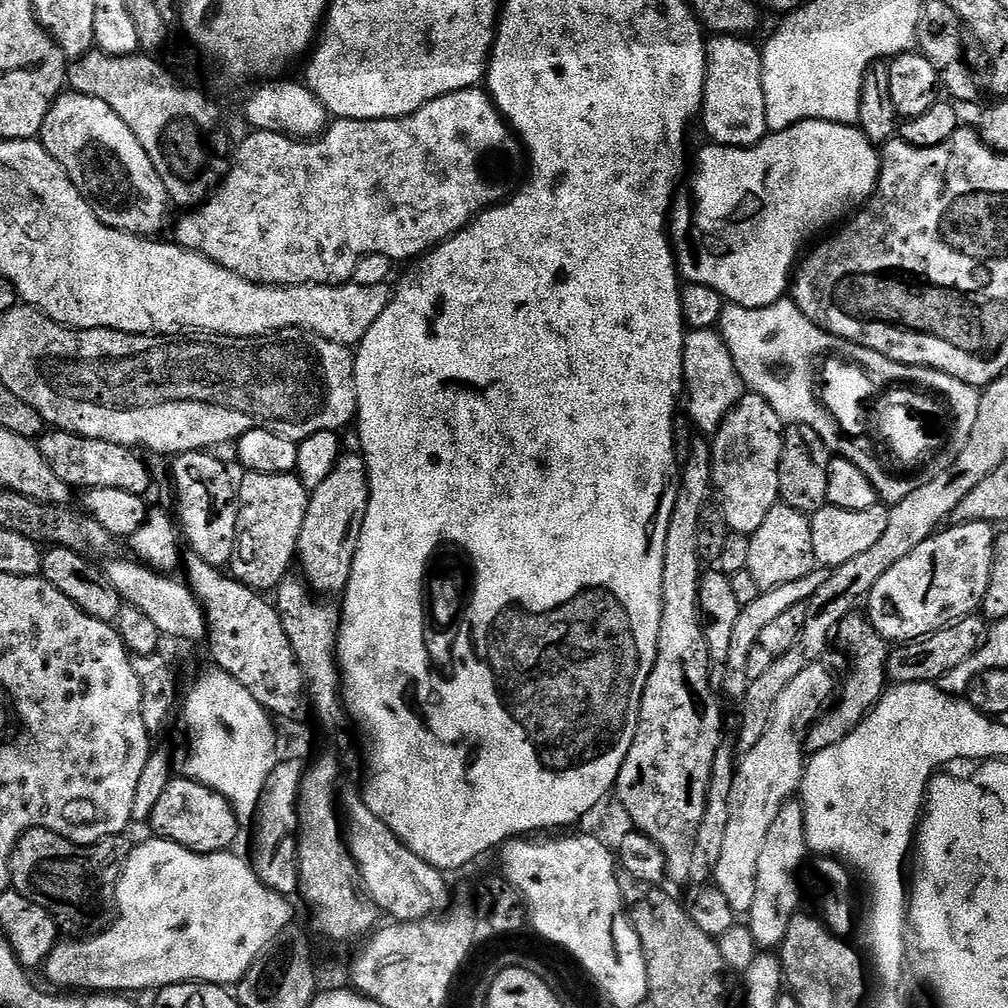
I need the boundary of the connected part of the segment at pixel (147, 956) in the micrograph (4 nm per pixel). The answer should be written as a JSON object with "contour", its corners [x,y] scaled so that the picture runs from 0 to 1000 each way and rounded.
{"contour":[[[156,829],[135,838],[128,844],[126,855],[123,857],[122,867],[119,868],[115,877],[115,891],[113,894],[113,912],[107,920],[94,929],[86,931],[73,931],[57,936],[51,946],[44,955],[44,963],[52,976],[57,976],[60,982],[86,982],[91,986],[135,986],[131,984],[143,984],[146,980],[158,982],[167,980],[171,976],[184,974],[197,974],[200,976],[216,976],[219,978],[233,978],[248,962],[253,952],[270,939],[283,925],[287,924],[290,913],[290,901],[285,897],[286,893],[273,880],[265,881],[257,873],[255,862],[245,852],[233,849],[233,844],[223,843],[220,845],[192,845],[185,840],[177,839],[176,836],[163,833]]]}

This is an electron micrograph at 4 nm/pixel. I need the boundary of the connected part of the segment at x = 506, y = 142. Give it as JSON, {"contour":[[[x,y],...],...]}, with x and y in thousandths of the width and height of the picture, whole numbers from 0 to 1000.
{"contour":[[[476,85],[459,87],[453,91],[442,93],[434,99],[428,99],[423,105],[419,105],[411,113],[397,115],[393,119],[338,119],[333,117],[325,123],[324,127],[321,128],[320,134],[314,138],[292,139],[288,136],[281,135],[278,132],[253,129],[247,130],[246,132],[248,132],[247,135],[234,147],[234,160],[229,160],[225,175],[218,180],[216,186],[209,191],[209,193],[207,193],[206,197],[203,198],[201,202],[197,203],[193,208],[184,209],[187,211],[176,220],[175,234],[173,234],[173,238],[174,241],[180,242],[182,246],[188,246],[199,250],[201,254],[206,254],[212,260],[216,260],[216,264],[224,264],[224,268],[228,268],[232,272],[236,272],[245,278],[251,278],[254,282],[343,282],[348,279],[351,268],[353,267],[353,261],[355,261],[361,254],[366,254],[367,252],[379,252],[383,256],[387,256],[390,260],[397,260],[397,258],[405,257],[405,259],[408,259],[410,256],[416,256],[420,254],[421,251],[429,249],[434,242],[438,242],[441,238],[445,238],[451,230],[457,230],[462,223],[467,222],[469,217],[476,213],[479,207],[489,205],[505,197],[506,191],[509,189],[510,184],[513,182],[512,174],[516,171],[516,155],[518,159],[518,144],[515,138],[513,138],[508,128],[505,127],[502,120],[500,120],[500,116],[497,115],[495,109],[492,107],[492,102],[489,101],[488,96]]]}

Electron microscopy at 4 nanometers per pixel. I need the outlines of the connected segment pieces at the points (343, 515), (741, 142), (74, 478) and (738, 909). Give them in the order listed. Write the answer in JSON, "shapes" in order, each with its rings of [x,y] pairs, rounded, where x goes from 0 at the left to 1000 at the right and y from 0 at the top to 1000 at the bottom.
{"shapes":[[[[338,451],[331,466],[323,470],[323,478],[309,485],[306,494],[304,514],[300,518],[300,530],[296,534],[294,547],[297,566],[306,582],[314,589],[340,588],[347,577],[351,550],[355,546],[359,522],[363,518],[367,494],[365,464],[360,451],[352,451]]],[[[708,36],[701,41],[701,81],[695,107],[696,121],[705,142],[722,147],[742,147],[763,132],[755,49],[739,37]]],[[[48,427],[39,434],[38,443],[50,466],[54,466],[54,470],[58,470],[58,474],[62,474],[62,478],[65,478],[68,485],[108,484],[125,486],[134,492],[148,491],[147,483],[151,480],[151,472],[147,469],[146,462],[134,452],[136,449],[124,440],[90,437],[63,427]]],[[[814,657],[796,665],[780,685],[772,691],[772,700],[768,700],[768,708],[760,728],[745,739],[746,742],[737,751],[733,751],[728,772],[728,784],[724,784],[724,815],[720,822],[720,832],[716,835],[716,847],[712,847],[712,855],[708,859],[710,865],[709,880],[720,889],[730,907],[740,907],[744,899],[748,899],[748,883],[752,871],[752,851],[756,848],[756,839],[760,839],[760,827],[764,827],[764,819],[768,812],[772,812],[772,804],[781,795],[787,793],[794,785],[794,777],[798,774],[800,747],[798,734],[802,731],[802,723],[810,717],[812,711],[826,697],[831,687],[831,675]]]]}

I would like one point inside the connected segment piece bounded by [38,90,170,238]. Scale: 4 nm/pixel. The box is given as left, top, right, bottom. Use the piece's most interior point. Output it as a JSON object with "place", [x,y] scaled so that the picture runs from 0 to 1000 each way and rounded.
{"place":[97,150]}

